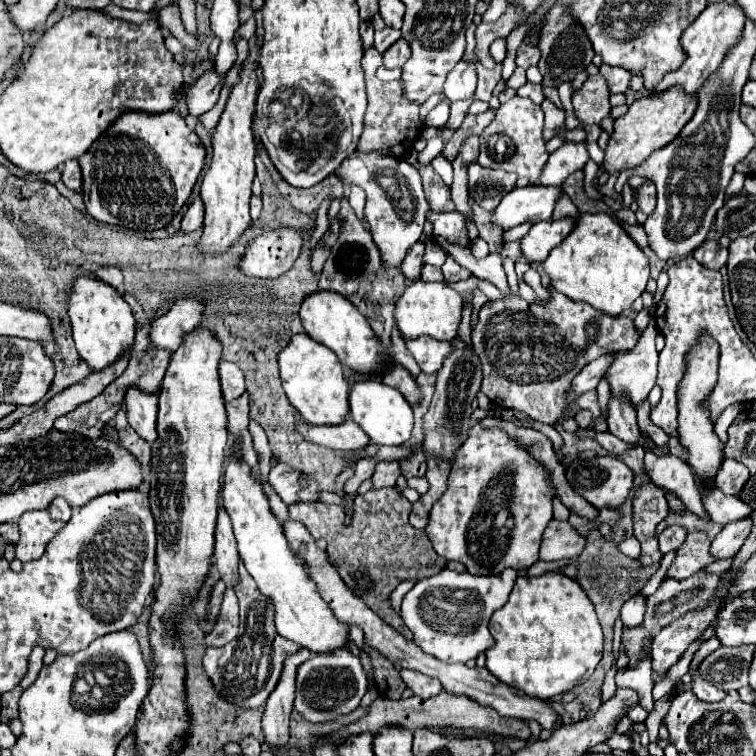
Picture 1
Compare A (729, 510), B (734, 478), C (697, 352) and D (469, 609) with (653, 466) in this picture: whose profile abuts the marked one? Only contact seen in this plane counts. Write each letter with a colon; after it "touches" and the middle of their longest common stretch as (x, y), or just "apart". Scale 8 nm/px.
A: touches (704, 504)
B: apart
C: touches (693, 474)
D: apart

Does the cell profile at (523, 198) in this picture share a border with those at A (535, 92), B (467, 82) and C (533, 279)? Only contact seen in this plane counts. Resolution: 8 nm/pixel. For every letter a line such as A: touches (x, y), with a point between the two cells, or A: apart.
A: apart
B: apart
C: apart

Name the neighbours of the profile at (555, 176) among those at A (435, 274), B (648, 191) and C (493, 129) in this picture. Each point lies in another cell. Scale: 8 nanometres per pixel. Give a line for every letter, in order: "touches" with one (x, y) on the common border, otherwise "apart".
A: apart
B: apart
C: touches (542, 169)

